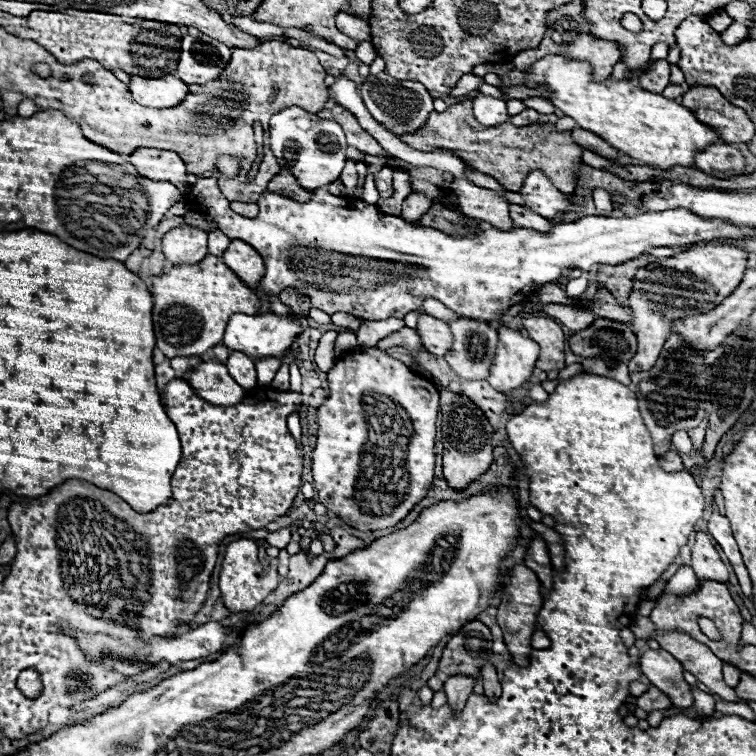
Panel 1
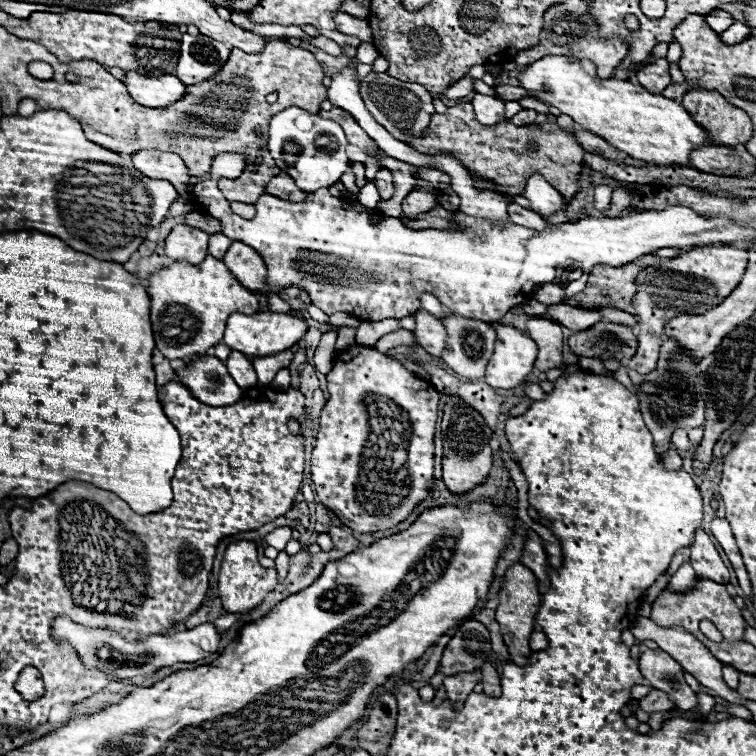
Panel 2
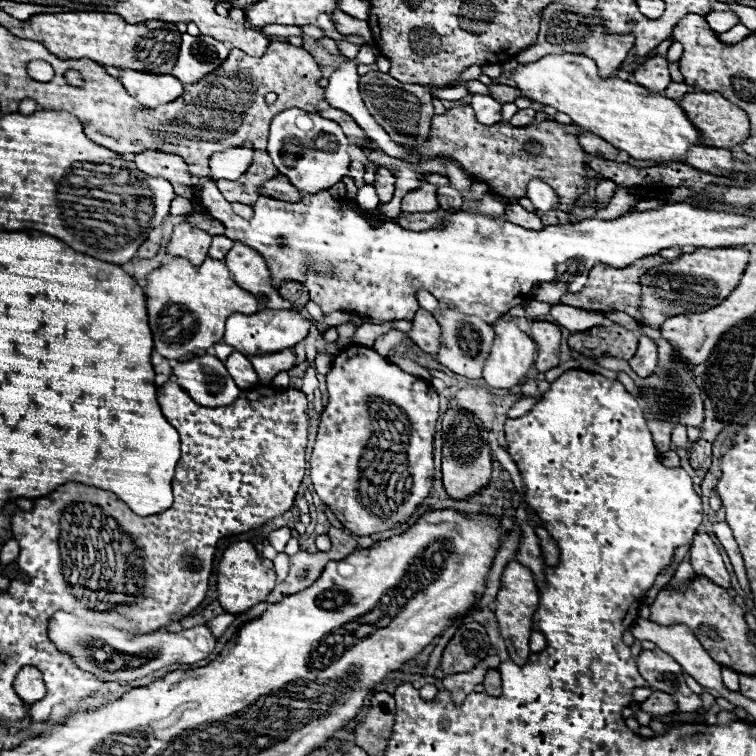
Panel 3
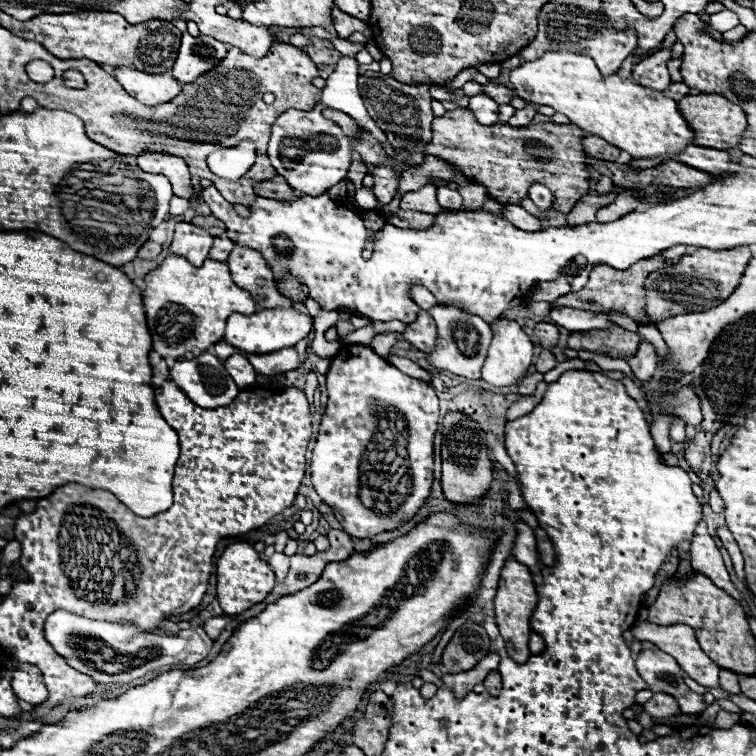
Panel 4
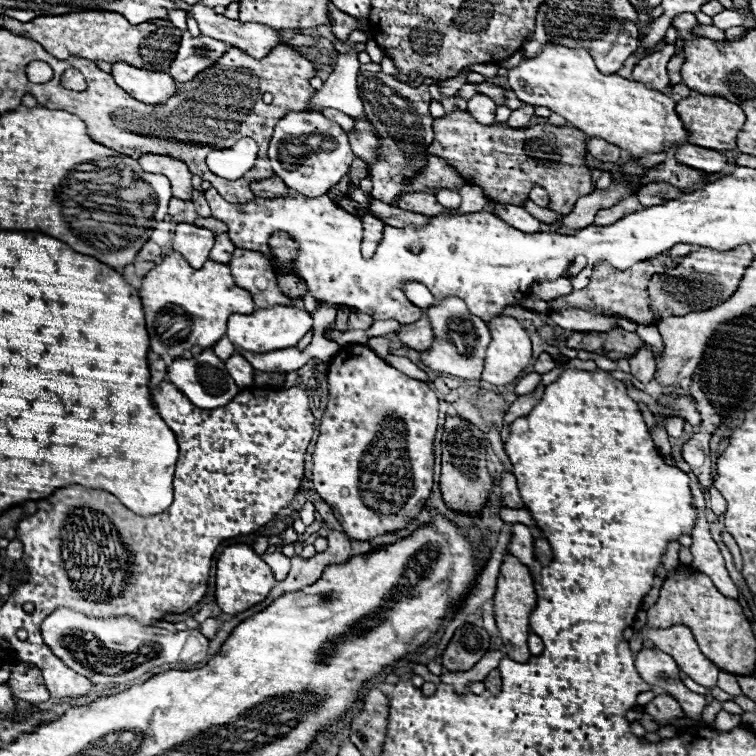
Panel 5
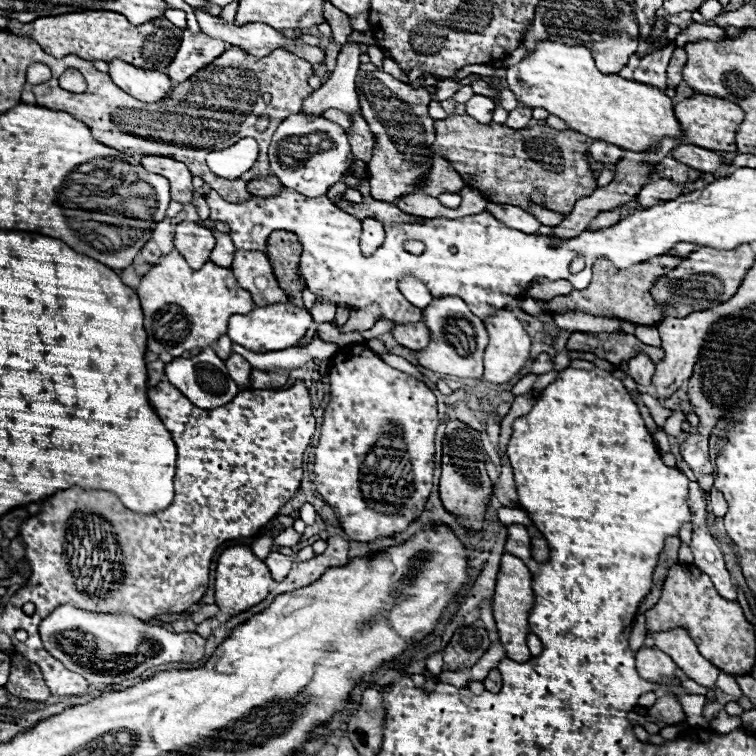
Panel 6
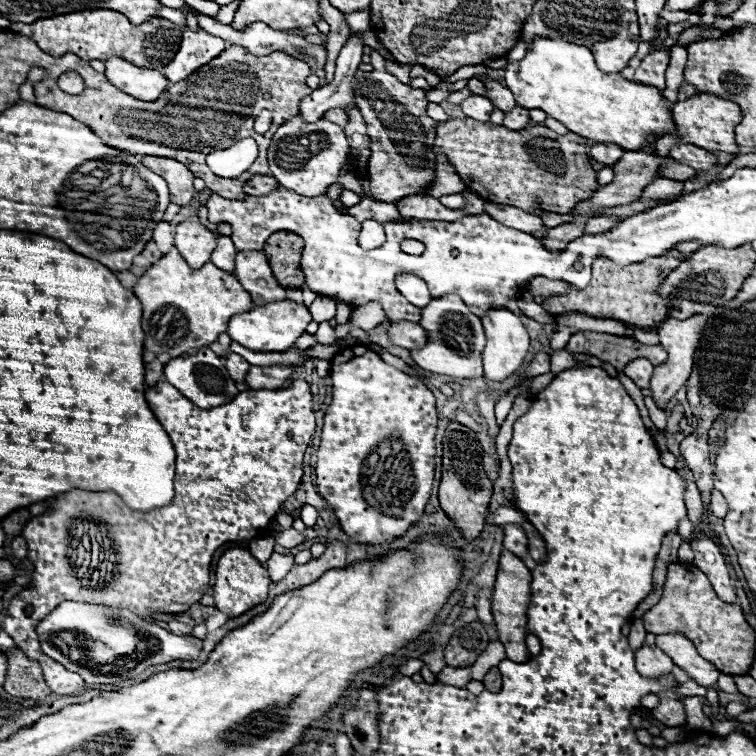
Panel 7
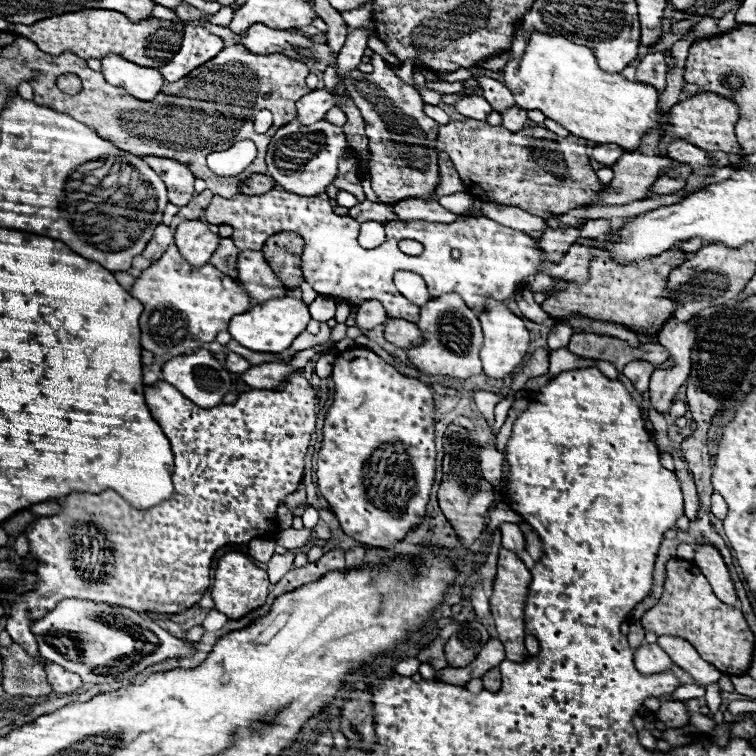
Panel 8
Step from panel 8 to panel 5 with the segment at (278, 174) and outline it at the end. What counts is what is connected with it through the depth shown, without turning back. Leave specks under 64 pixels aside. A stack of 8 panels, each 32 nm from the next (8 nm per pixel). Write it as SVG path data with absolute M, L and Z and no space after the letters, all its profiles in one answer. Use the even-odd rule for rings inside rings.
M290 112L274 128L268 158L274 174L280 176L290 190L316 198L326 194L348 174L354 154L346 132L336 122L324 118L320 112Z

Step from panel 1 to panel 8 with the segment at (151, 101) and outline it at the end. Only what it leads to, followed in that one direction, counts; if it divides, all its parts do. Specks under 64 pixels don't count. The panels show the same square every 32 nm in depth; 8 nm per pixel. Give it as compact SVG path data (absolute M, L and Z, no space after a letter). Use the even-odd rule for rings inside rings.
M108 54L100 62L102 62L104 78L112 86L122 86L138 100L150 102L164 86L164 78L154 68L144 68L144 66L132 64L116 54Z

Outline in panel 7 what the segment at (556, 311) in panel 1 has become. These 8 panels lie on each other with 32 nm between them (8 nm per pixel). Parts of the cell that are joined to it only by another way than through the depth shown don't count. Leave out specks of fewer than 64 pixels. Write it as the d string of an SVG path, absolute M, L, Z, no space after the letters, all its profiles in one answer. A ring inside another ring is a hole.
M568 314L568 316L560 316L556 318L558 326L568 326L574 332L602 332L602 334L614 334L614 336L624 336L624 338L634 338L634 334L630 334L626 330L624 324L614 322L614 320L596 320L590 316L580 316L580 314Z

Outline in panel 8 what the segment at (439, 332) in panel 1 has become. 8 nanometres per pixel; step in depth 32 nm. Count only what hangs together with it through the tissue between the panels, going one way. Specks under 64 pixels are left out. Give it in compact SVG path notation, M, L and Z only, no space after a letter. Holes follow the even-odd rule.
M386 316L386 322L384 322L384 338L388 342L392 342L394 346L400 346L400 348L414 348L416 344L422 342L420 340L422 334L416 328L416 324L408 322L408 320L392 318L392 316Z

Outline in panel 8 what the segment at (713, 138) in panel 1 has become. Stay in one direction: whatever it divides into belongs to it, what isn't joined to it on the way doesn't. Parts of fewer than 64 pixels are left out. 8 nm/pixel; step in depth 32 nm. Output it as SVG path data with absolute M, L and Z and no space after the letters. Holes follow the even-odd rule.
M532 32L522 58L510 58L502 72L516 106L540 110L570 134L596 144L618 144L624 150L634 150L648 130L662 128L656 88L626 80L622 74L604 72L590 48L562 36Z

